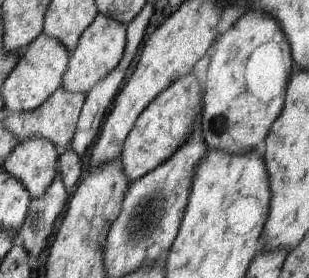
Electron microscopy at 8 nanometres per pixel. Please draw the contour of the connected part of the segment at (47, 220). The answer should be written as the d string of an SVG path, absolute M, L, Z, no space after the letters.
M57 171L46 193L42 197L31 199L26 219L18 230L19 240L30 255L41 254L47 246L53 224L65 210L67 200L69 200L69 190L65 188L61 173Z

